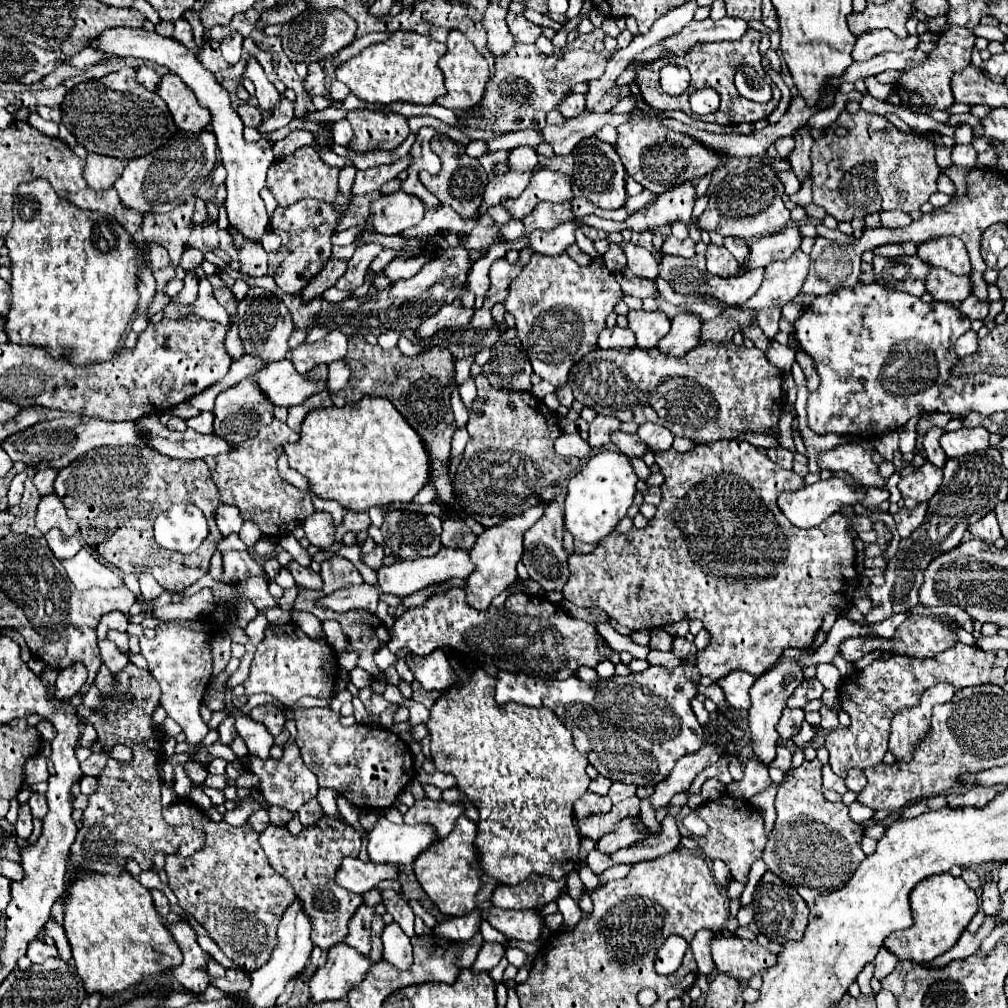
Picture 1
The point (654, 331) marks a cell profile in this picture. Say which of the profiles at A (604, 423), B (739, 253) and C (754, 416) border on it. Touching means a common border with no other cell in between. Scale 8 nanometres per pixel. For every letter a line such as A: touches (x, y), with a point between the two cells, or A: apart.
A: apart
B: apart
C: touches (644, 348)

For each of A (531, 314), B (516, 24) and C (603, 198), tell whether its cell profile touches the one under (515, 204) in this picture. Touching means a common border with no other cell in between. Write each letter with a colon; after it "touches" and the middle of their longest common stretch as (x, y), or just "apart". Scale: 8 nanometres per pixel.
A: apart
B: apart
C: touches (573, 187)

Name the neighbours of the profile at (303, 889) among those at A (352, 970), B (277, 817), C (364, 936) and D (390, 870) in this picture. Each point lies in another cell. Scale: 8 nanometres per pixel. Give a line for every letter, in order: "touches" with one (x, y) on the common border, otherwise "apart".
A: touches (334, 945)
B: touches (277, 824)
C: touches (349, 920)
D: touches (341, 885)

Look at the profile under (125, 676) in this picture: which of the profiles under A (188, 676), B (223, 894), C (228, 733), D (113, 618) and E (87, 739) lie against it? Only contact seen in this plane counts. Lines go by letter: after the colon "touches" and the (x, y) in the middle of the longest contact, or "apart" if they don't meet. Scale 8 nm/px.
A: touches (158, 684)
B: touches (178, 826)
C: apart
D: apart
E: touches (94, 729)

